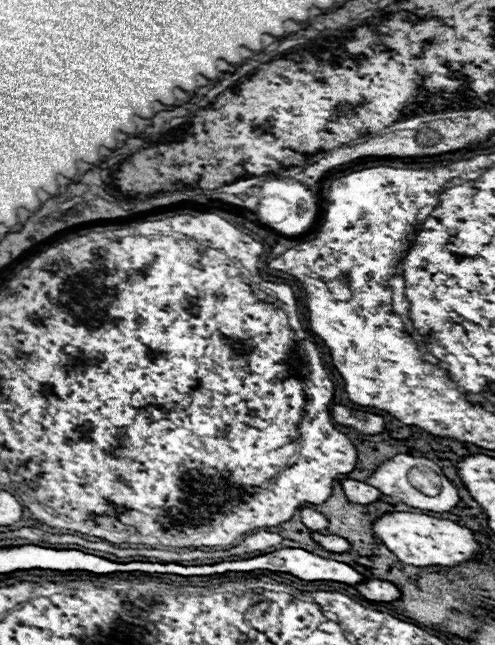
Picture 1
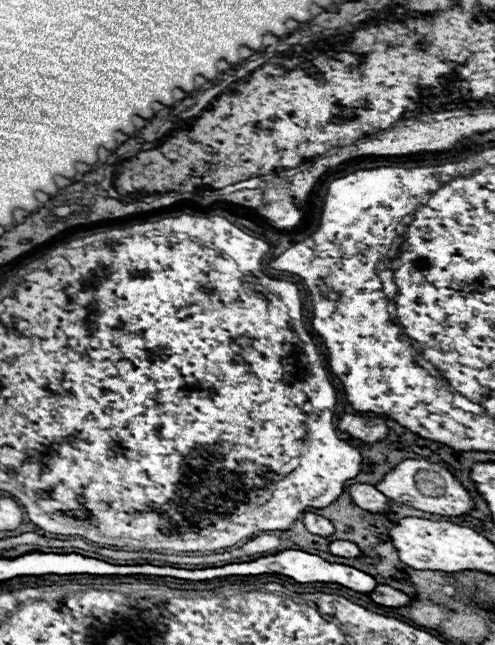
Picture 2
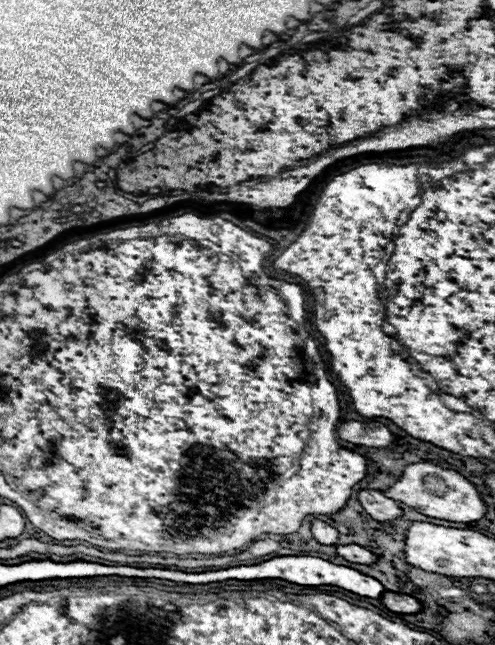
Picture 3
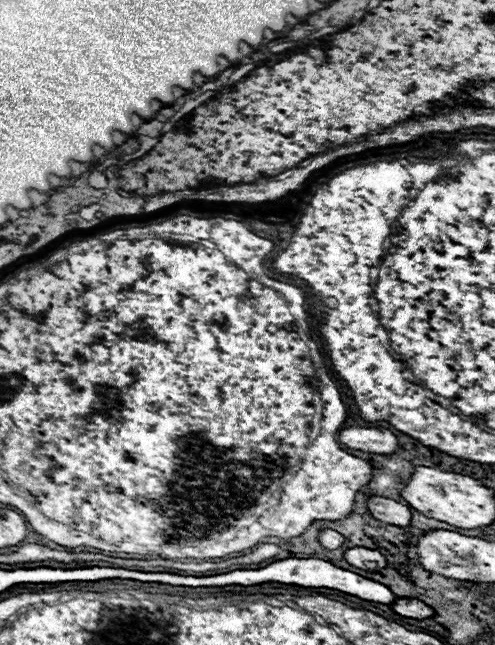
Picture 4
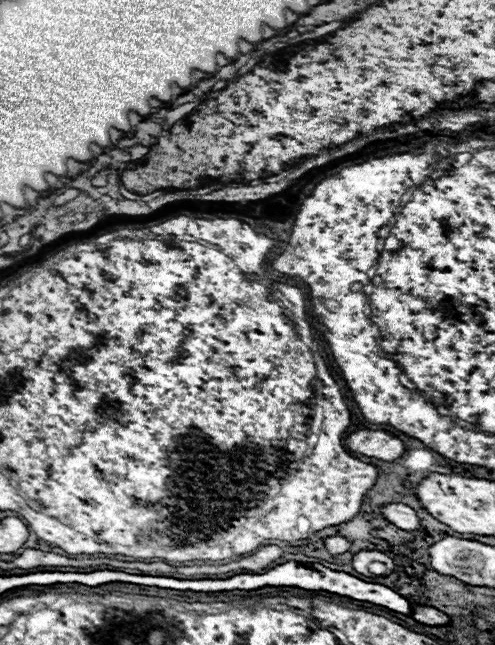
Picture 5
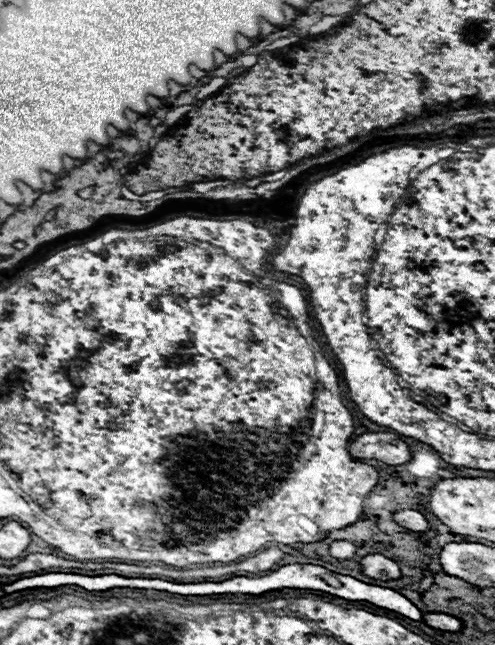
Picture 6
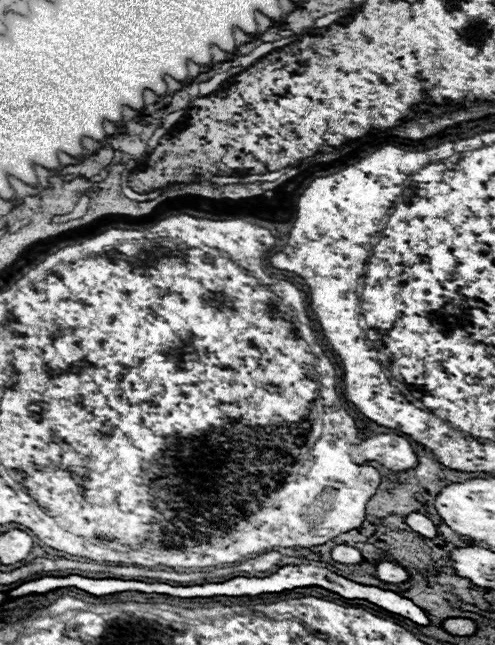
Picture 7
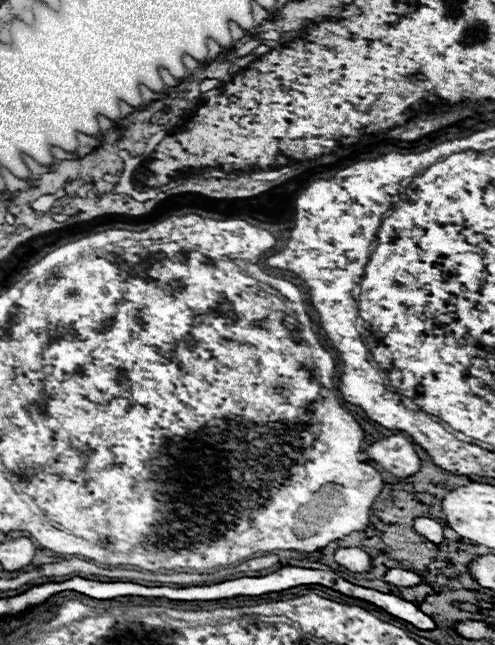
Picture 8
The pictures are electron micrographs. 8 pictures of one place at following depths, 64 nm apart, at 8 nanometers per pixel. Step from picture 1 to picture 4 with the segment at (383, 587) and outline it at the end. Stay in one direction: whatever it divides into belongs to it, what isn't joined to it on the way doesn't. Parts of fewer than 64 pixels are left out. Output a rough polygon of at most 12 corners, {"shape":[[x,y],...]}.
{"shape":[[396,598],[390,608],[416,620],[432,616],[432,608],[416,598]]}

